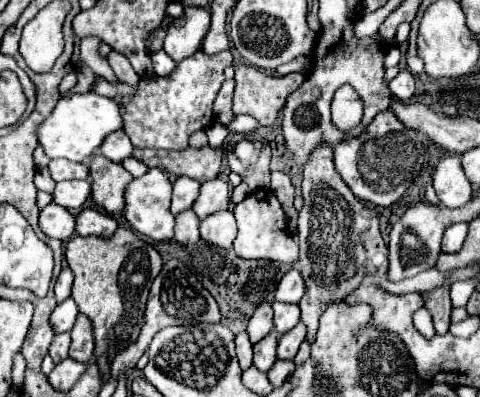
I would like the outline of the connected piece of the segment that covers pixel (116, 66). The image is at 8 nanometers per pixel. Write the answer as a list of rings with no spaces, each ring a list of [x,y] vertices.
[[[114,50],[110,52],[110,56],[108,56],[108,62],[110,62],[110,66],[112,66],[112,70],[114,70],[114,74],[116,74],[116,78],[120,80],[120,82],[126,82],[126,84],[130,84],[130,86],[136,86],[138,84],[138,74],[134,72],[134,68],[130,66],[130,62],[126,60],[126,56],[122,56],[122,54],[116,54]]]

